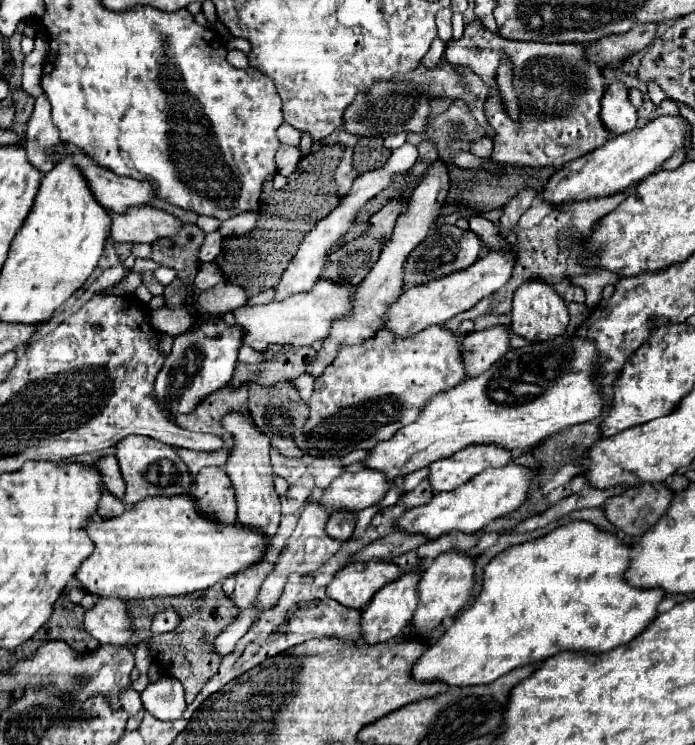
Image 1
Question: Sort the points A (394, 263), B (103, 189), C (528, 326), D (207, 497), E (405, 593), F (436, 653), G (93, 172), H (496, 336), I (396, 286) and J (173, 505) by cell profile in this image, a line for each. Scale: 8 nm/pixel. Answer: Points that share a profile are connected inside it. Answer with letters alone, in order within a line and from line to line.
A I
B G
C
D
E
F
H
J

